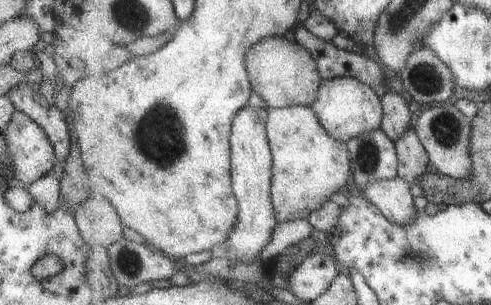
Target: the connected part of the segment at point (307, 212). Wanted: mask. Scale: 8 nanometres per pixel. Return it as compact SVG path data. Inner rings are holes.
M297 105L267 109L267 130L274 158L272 201L276 221L279 224L297 219L308 220L349 182L352 174L350 149L347 143L334 139L323 128L311 107Z

